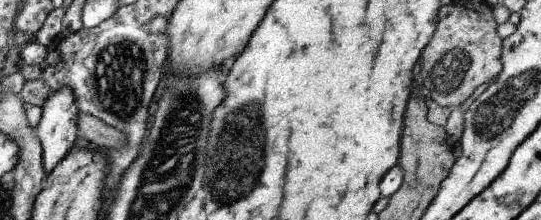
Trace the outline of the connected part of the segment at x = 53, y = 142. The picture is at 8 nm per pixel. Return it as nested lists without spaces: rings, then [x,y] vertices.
[[[68,86],[51,91],[41,105],[34,133],[41,147],[46,174],[74,147],[79,115],[75,95]]]

